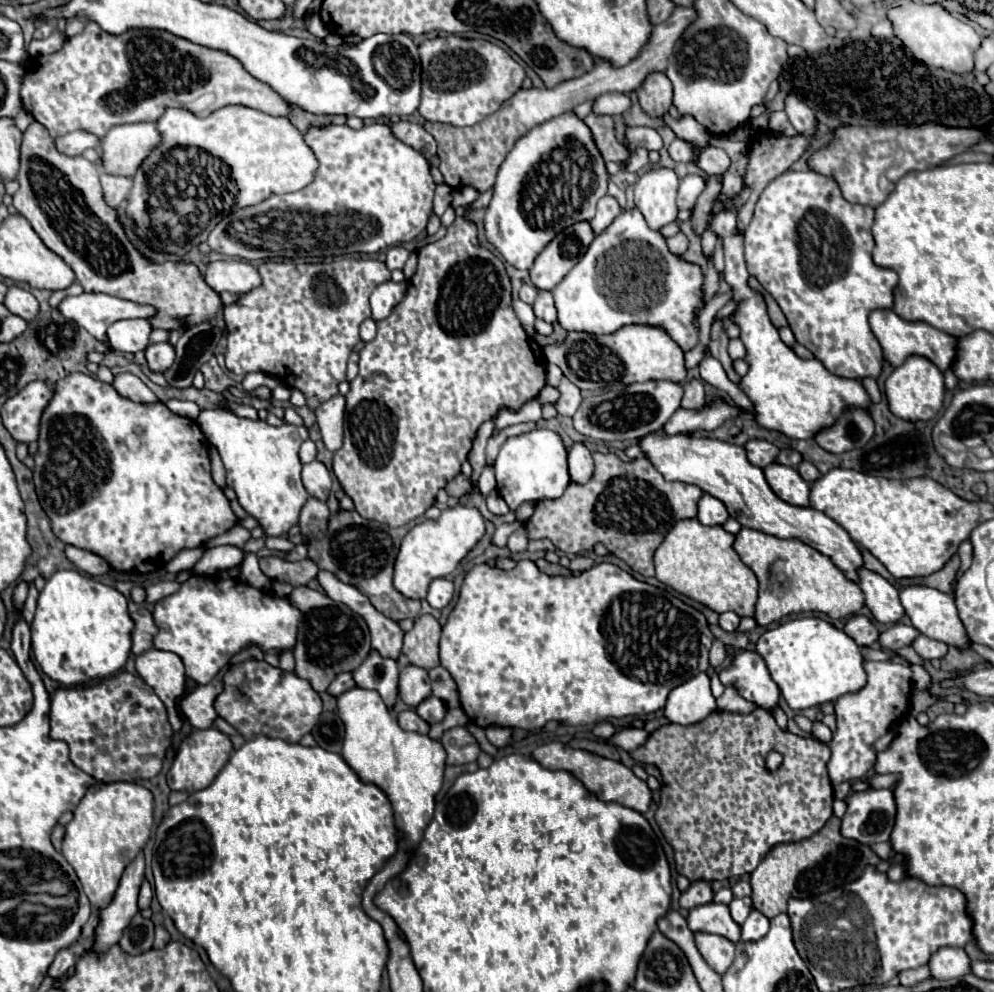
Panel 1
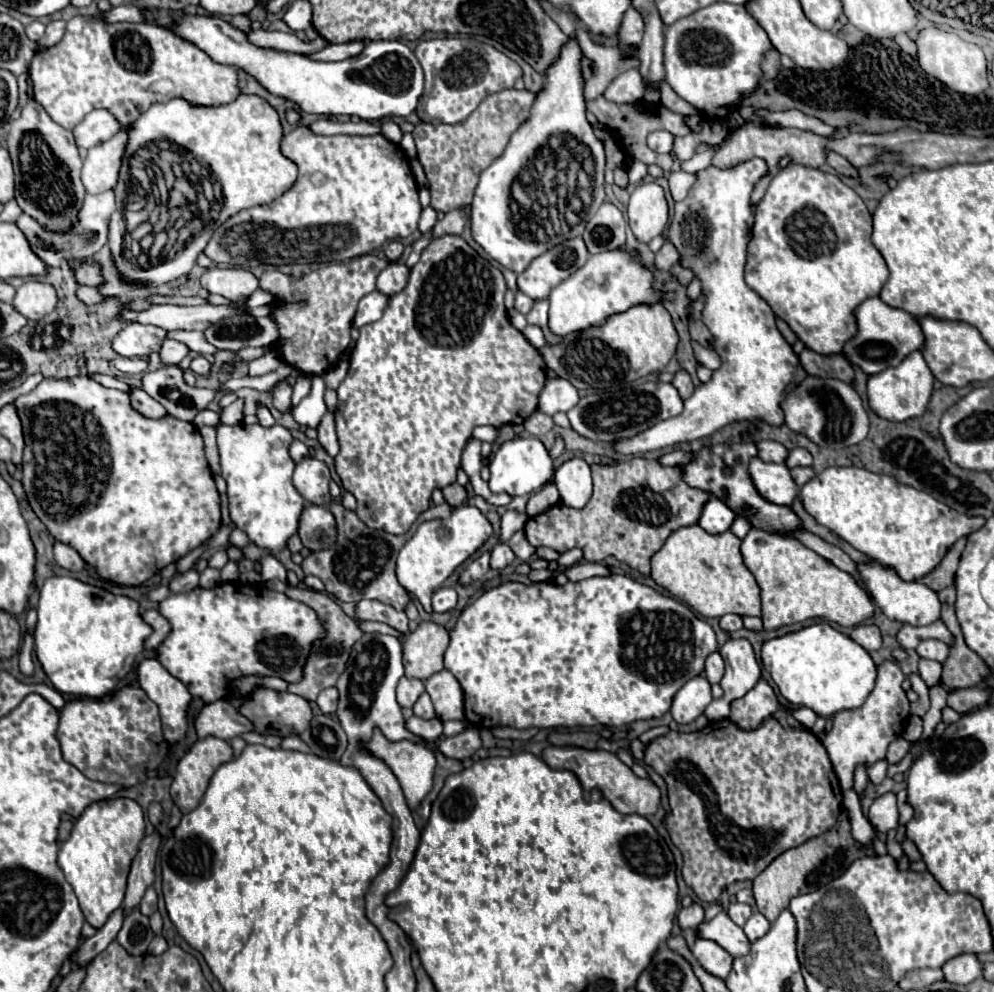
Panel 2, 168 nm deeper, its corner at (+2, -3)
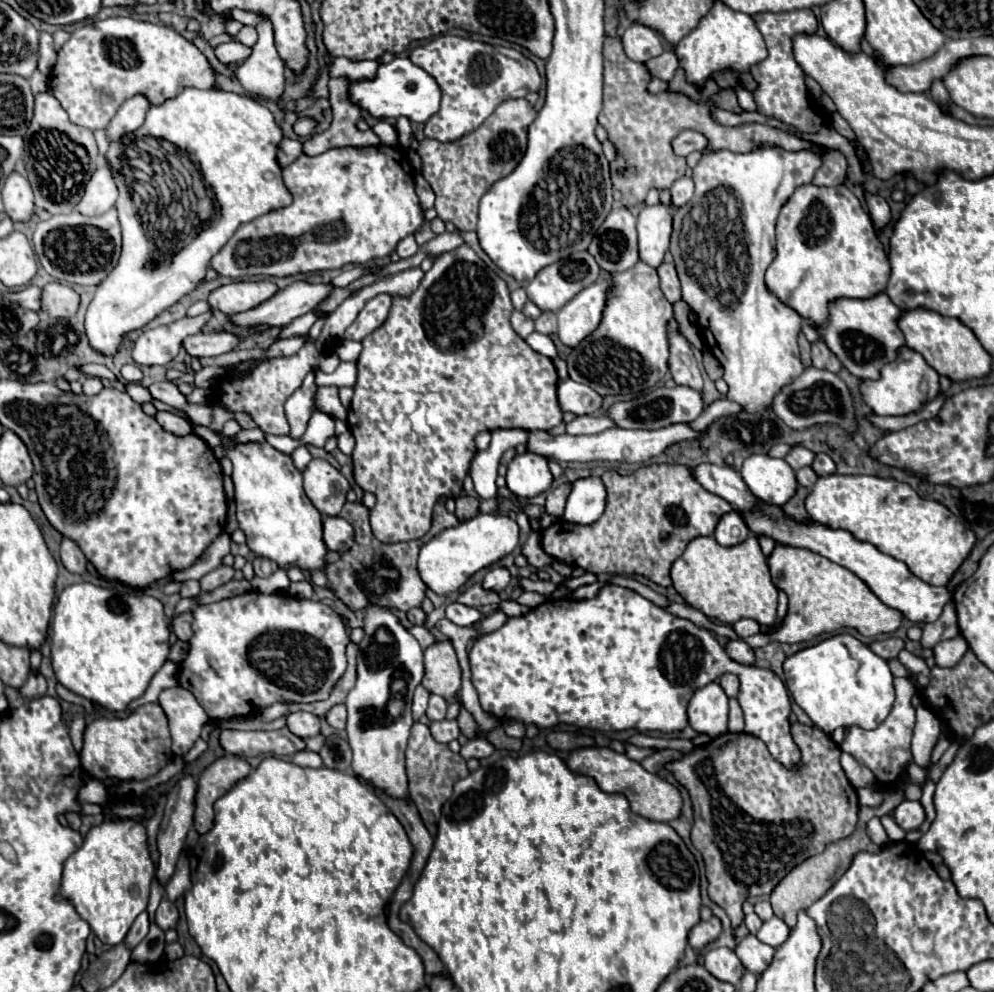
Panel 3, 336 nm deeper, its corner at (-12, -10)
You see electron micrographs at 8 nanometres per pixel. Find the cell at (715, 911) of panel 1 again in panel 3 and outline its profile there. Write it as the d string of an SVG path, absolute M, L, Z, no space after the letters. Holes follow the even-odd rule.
M749 934L749 936L745 936L743 940L737 942L735 954L739 956L739 960L743 962L743 966L745 966L749 972L761 974L761 972L767 970L767 966L773 962L775 948L763 944L757 936Z

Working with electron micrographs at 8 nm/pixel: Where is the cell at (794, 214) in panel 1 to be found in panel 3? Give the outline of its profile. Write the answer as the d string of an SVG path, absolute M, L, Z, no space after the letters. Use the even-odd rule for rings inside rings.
M807 184L795 190L795 194L781 208L777 220L777 258L769 266L765 280L769 290L787 306L797 310L811 326L821 326L827 320L827 306L837 298L871 298L885 290L891 274L887 254L873 230L873 222L859 198L845 186L815 186Z

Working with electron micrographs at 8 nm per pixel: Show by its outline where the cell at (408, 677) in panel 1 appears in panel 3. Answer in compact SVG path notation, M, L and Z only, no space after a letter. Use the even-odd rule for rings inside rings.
M417 686L415 696L413 696L413 706L411 706L411 714L413 714L413 720L415 720L415 722L425 714L425 710L427 710L427 700L429 700L429 692L427 692L423 686Z

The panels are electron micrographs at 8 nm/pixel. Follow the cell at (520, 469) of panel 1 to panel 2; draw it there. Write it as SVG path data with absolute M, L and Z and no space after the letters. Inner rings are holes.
M515 437L499 447L499 451L493 455L493 461L489 463L489 471L491 471L491 479L489 479L491 491L519 497L519 495L535 493L547 483L551 483L555 475L555 465L549 451L537 437Z

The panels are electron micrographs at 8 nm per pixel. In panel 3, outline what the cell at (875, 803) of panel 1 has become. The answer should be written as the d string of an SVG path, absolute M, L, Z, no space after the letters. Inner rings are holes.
M905 800L901 802L895 812L893 812L893 818L895 822L903 828L903 830L915 830L923 824L925 820L925 810L921 806L921 802L911 802L911 800Z

